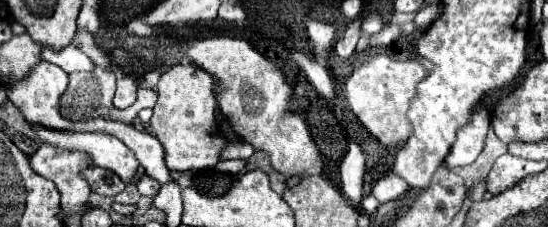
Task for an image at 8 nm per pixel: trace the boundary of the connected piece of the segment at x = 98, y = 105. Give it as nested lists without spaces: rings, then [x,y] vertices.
[[[95,66],[93,72],[75,72],[69,76],[69,88],[61,98],[61,112],[71,120],[81,118],[111,118],[131,122],[141,108],[131,106],[117,110],[113,106],[115,76],[109,70]]]

